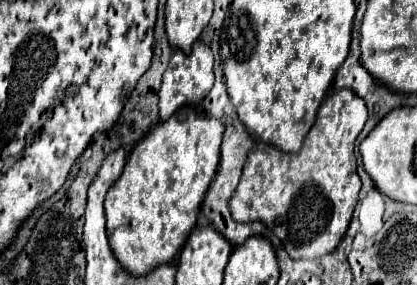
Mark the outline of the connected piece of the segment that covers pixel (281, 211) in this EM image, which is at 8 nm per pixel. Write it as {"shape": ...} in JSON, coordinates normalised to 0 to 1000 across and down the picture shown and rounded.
{"shape":[[[818,309],[803,330],[784,337],[760,393],[760,421],[741,470],[727,491],[727,512],[712,540],[688,540],[640,498],[616,498],[592,540],[583,618],[568,646],[568,667],[554,695],[554,744],[568,779],[631,779],[655,821],[664,821],[698,905],[765,905],[789,891],[818,849],[837,772],[847,758],[866,632],[856,618],[851,568],[851,484],[866,470],[880,428],[880,372],[866,337],[837,309]]]}

